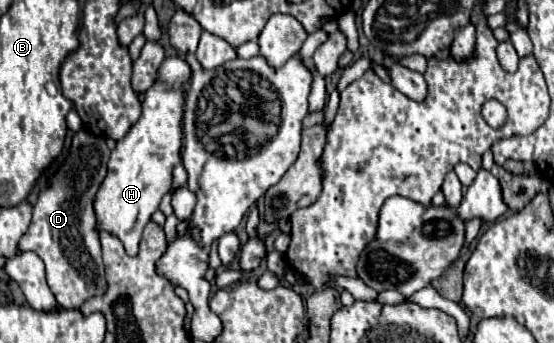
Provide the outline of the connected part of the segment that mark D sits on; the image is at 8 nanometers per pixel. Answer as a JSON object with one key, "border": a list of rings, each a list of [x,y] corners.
{"border":[[[85,130],[77,132],[59,174],[53,176],[49,190],[39,194],[39,200],[33,208],[31,226],[17,246],[19,254],[35,252],[45,262],[47,284],[59,306],[65,310],[79,310],[87,298],[101,296],[107,290],[99,232],[95,230],[93,212],[93,198],[107,174],[107,162],[109,148],[105,140]]]}

